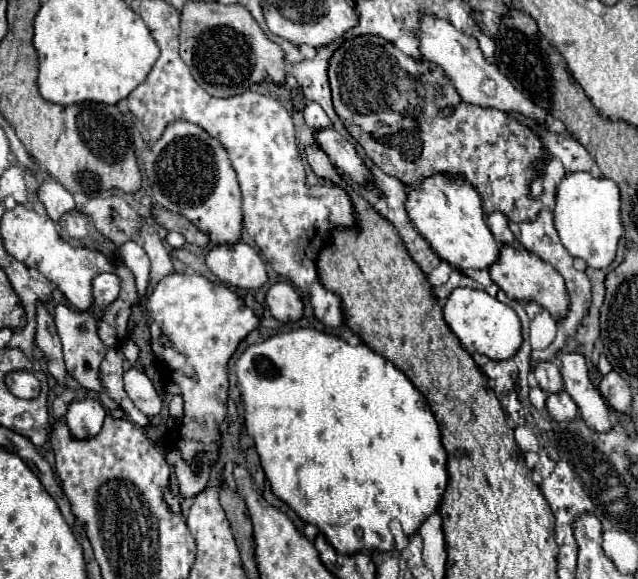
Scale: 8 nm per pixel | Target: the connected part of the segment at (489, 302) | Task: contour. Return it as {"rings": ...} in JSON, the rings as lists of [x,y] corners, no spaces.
{"rings":[[[455,288],[443,306],[443,316],[453,334],[459,338],[463,348],[473,354],[475,350],[485,354],[487,358],[507,360],[519,348],[521,338],[521,324],[517,314],[497,298],[491,298],[483,290],[473,288]]]}

